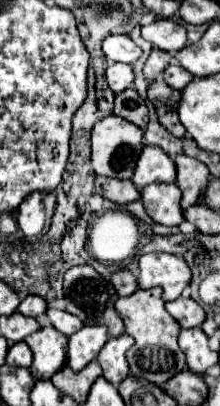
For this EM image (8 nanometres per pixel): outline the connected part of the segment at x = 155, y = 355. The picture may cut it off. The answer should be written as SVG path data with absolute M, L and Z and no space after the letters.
M161 287L153 289L137 289L129 297L119 297L115 301L115 309L119 317L125 323L125 333L135 339L135 345L127 351L127 361L133 377L145 379L153 385L163 385L167 379L171 379L175 373L187 369L185 365L185 355L177 345L179 337L179 323L167 313L165 301L161 299Z

